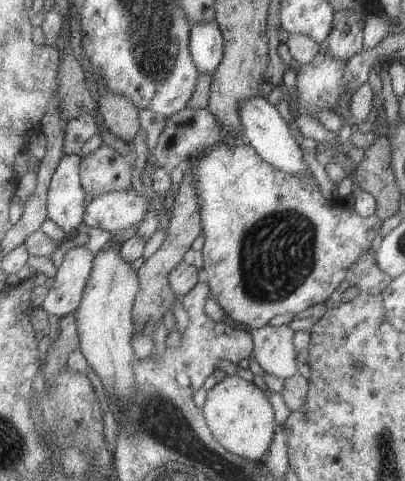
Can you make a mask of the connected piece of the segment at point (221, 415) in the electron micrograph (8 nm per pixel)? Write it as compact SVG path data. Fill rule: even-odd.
M226 375L205 392L205 401L200 409L216 442L233 455L259 462L260 456L268 450L277 427L274 411L266 394L252 381Z

